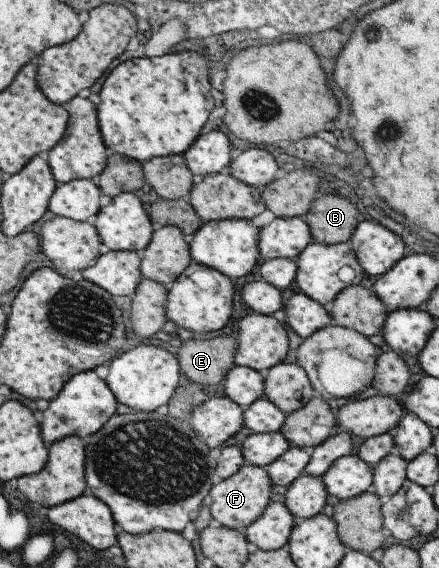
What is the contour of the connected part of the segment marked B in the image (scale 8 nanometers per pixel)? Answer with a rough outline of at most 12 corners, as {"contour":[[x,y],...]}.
{"contour":[[319,195],[305,216],[313,242],[346,243],[360,221],[358,206]]}

